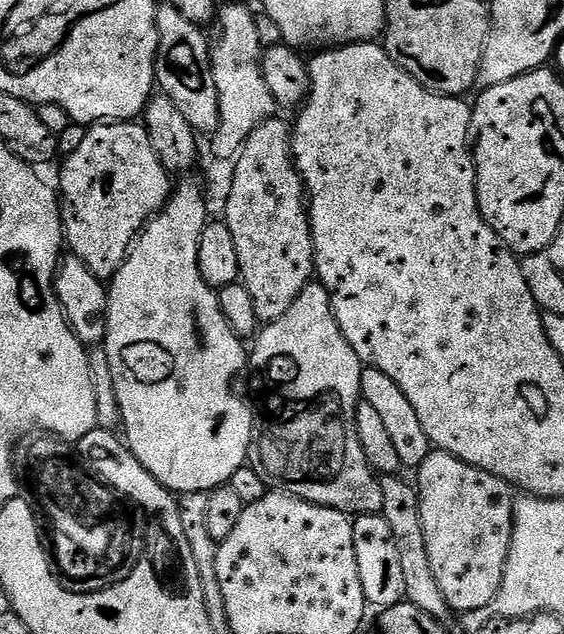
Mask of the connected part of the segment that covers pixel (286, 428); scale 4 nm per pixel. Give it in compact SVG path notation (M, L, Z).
M311 281L307 284L306 288L296 297L282 317L277 317L271 323L265 324L253 340L252 346L254 346L254 351L252 347L248 355L248 371L249 374L254 374L250 379L250 387L254 390L252 403L256 408L258 420L254 429L254 438L250 441L250 453L248 456L250 468L260 476L260 481L264 481L264 485L270 491L279 491L285 495L291 495L321 507L331 507L351 517L379 514L382 509L382 484L379 476L370 467L370 462L364 457L364 449L360 445L360 437L356 429L356 413L361 399L368 405L373 405L376 408L377 415L380 417L380 422L384 424L384 430L387 431L388 437L392 437L392 445L396 445L396 454L400 457L403 468L417 469L429 457L432 444L428 433L424 433L424 425L420 425L420 417L416 417L416 409L412 409L412 405L408 402L408 397L404 397L404 389L400 389L400 385L396 385L396 381L392 381L392 377L380 373L374 367L366 367L364 370L364 365L360 361L356 349L352 349L352 345L348 345L348 341L336 321L334 310L328 297L328 289L324 289L324 285L317 281Z

